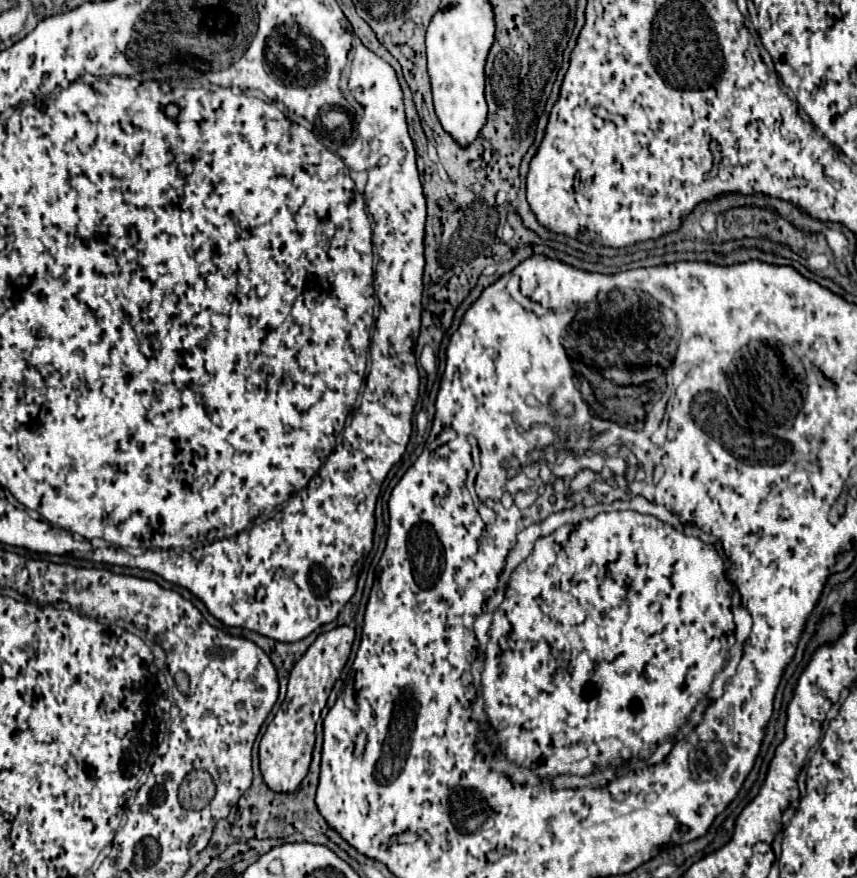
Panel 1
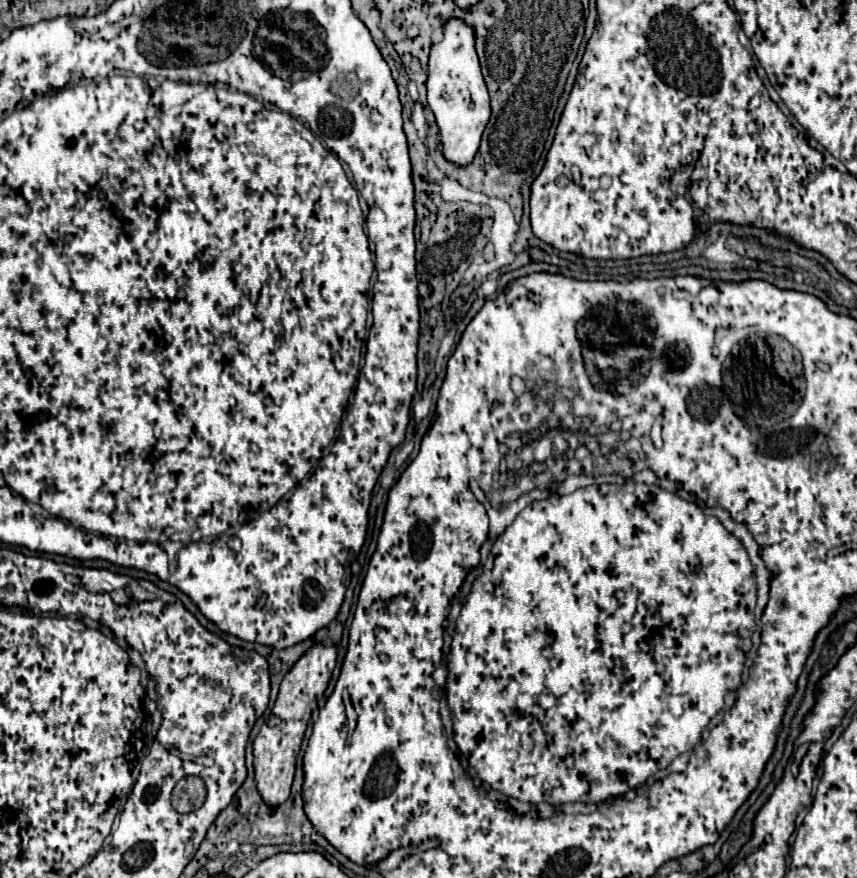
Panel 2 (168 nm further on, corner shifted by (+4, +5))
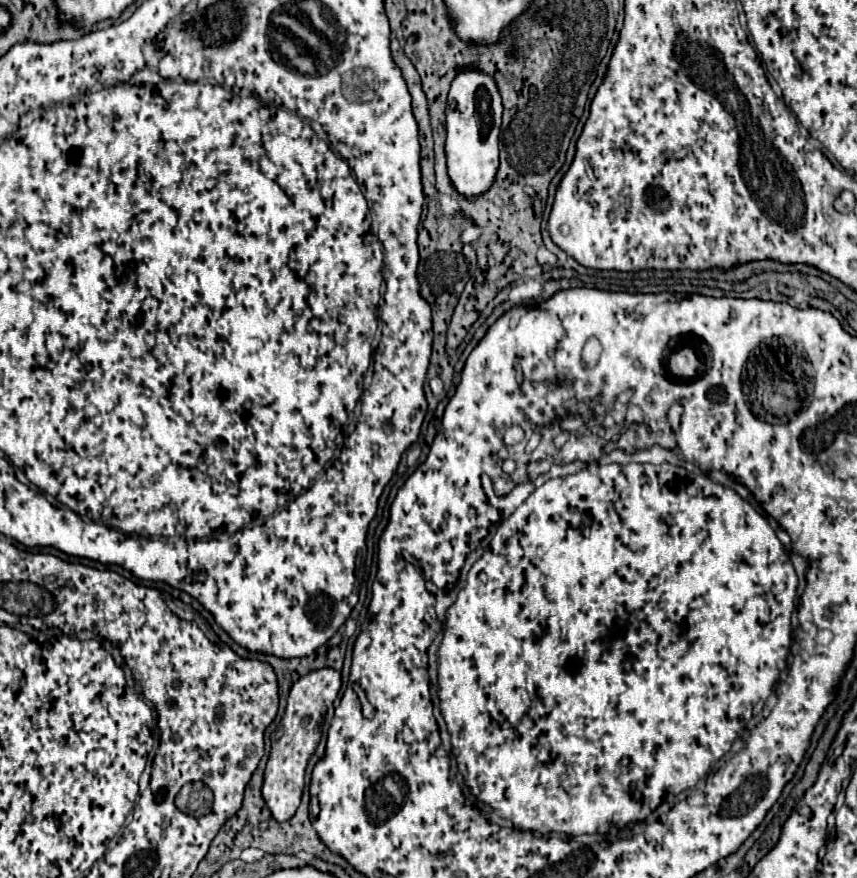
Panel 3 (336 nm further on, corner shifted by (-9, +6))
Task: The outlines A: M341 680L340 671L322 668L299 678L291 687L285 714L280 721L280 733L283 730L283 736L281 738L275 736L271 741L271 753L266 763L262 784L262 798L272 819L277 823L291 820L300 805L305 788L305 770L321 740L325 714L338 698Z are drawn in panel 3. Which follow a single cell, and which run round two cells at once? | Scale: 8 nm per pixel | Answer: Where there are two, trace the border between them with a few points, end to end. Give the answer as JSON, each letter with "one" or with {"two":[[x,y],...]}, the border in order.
{"A":"one"}

